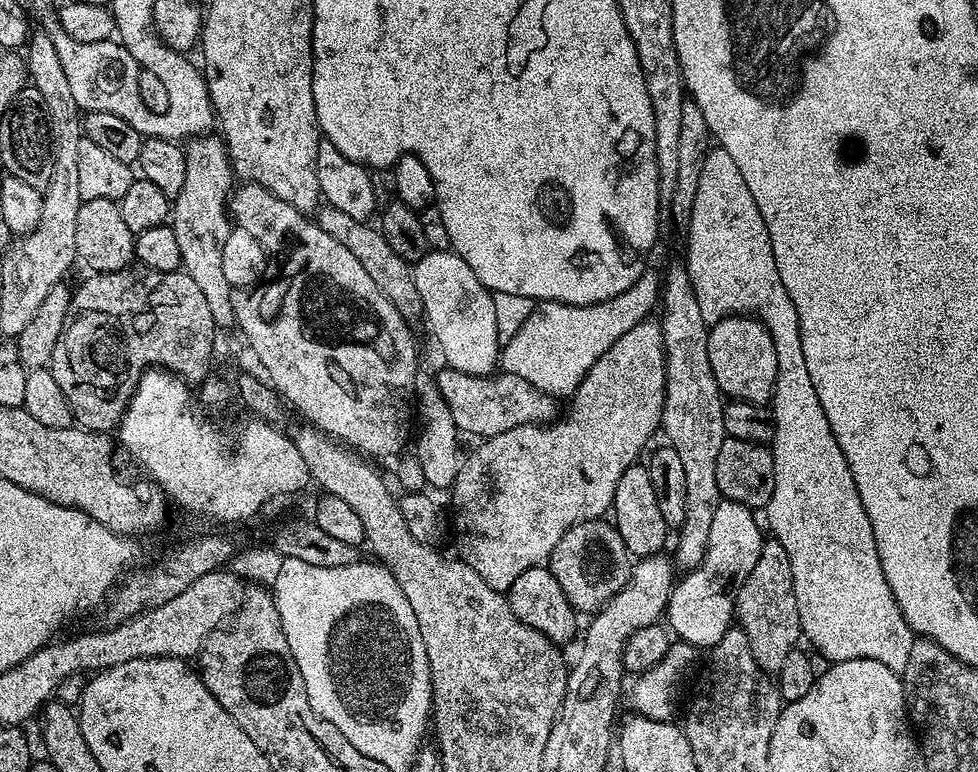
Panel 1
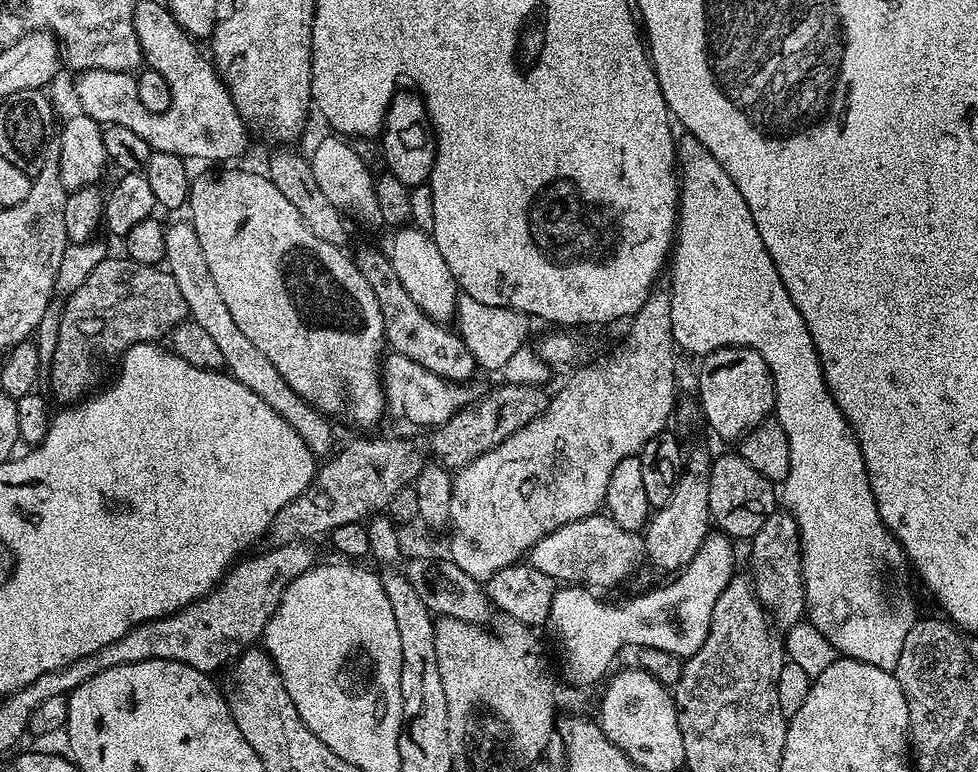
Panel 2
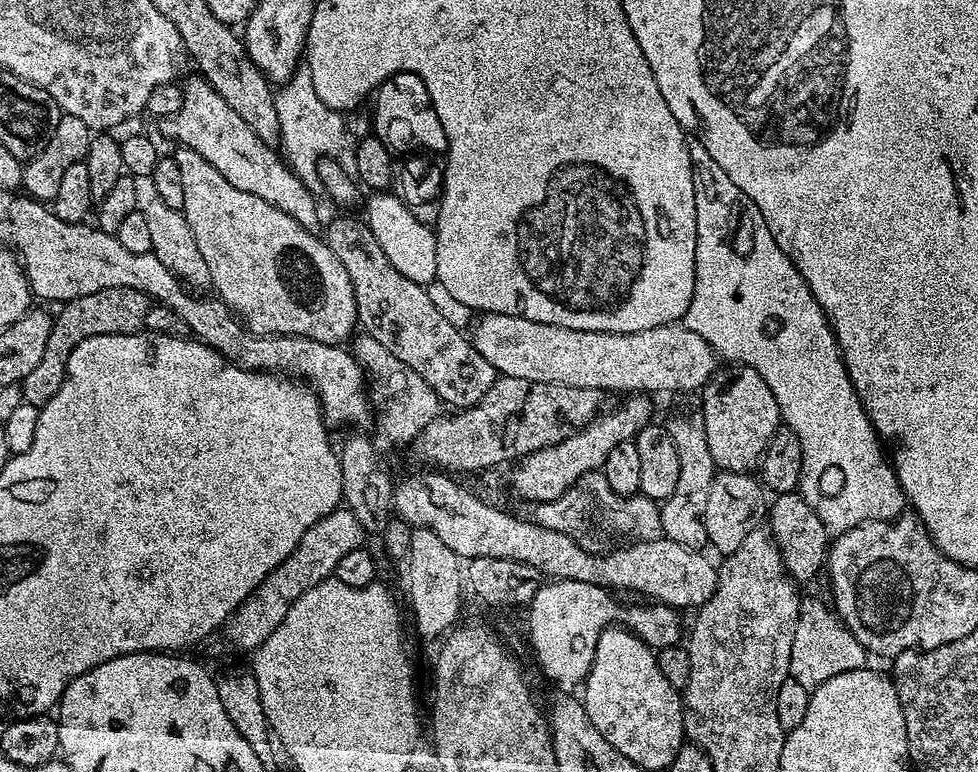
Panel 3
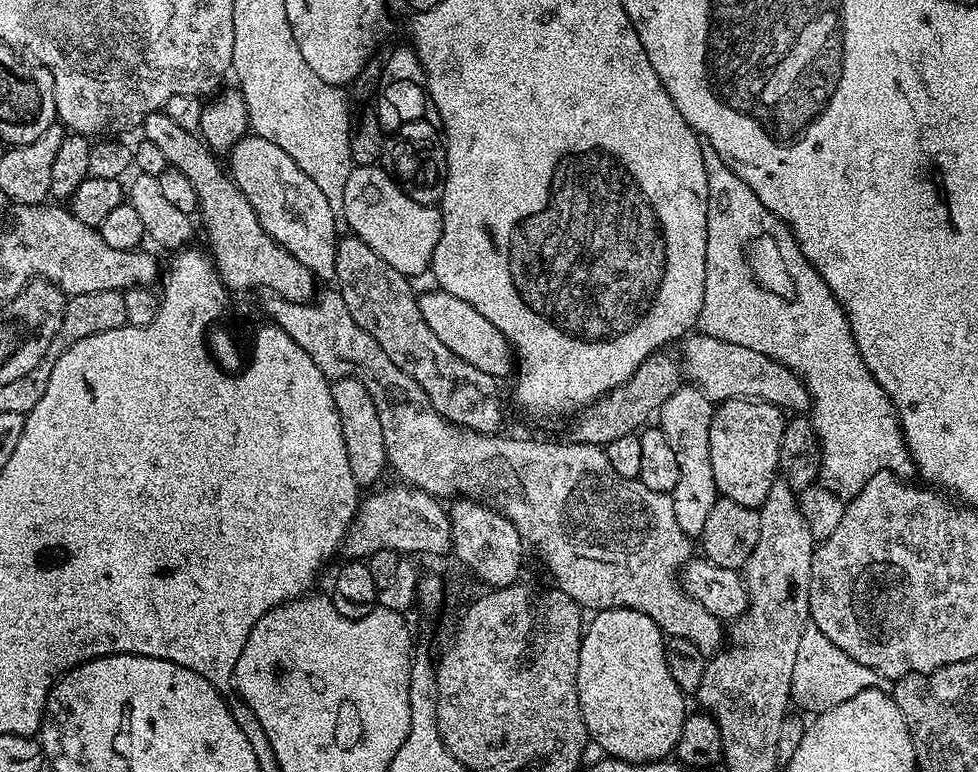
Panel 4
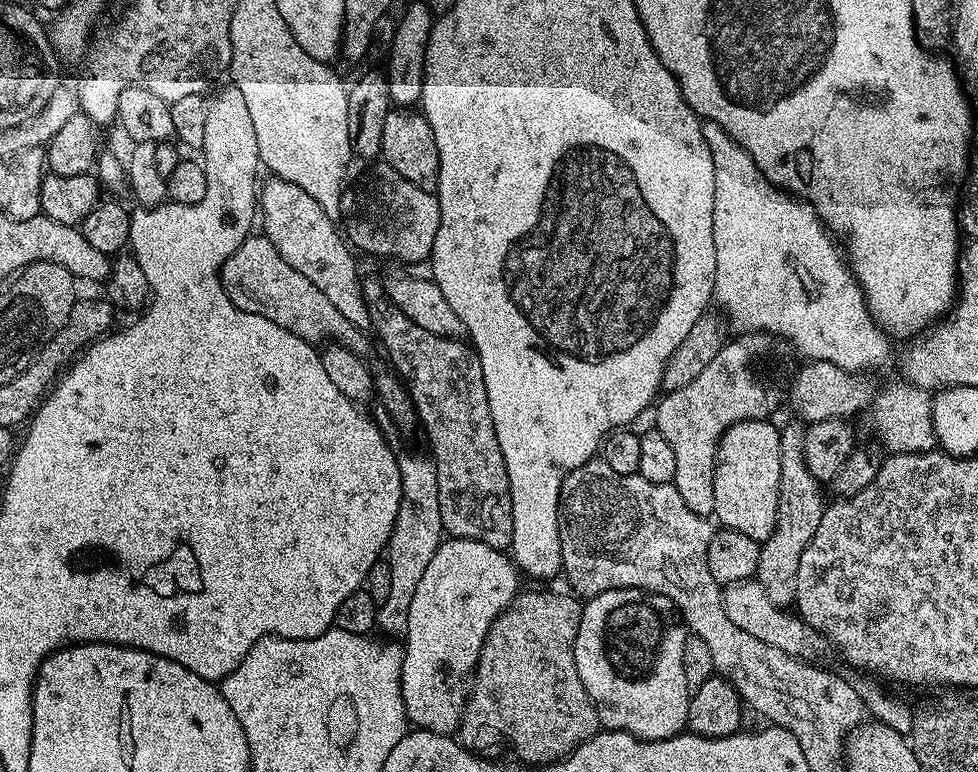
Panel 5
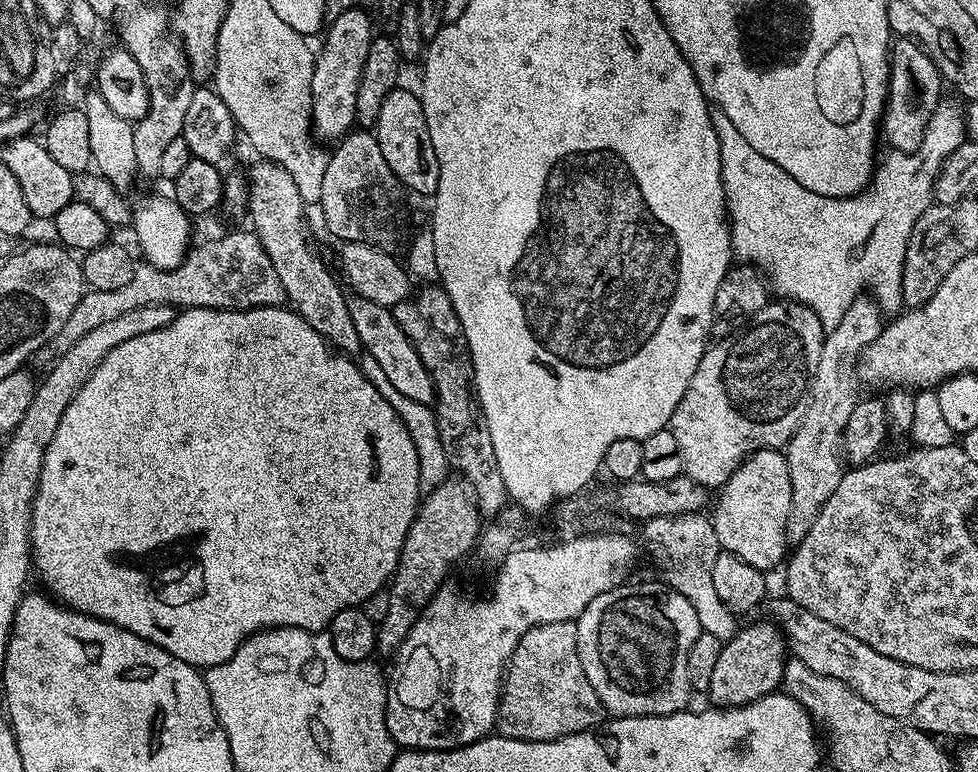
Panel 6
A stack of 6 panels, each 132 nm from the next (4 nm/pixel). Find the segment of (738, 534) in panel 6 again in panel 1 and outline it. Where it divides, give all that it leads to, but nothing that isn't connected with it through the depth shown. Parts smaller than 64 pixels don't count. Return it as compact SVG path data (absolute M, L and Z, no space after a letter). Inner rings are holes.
M726 316L708 329L706 351L710 353L710 370L714 370L714 382L728 400L741 400L750 404L767 405L778 378L778 354L774 354L774 340L761 320L751 316Z

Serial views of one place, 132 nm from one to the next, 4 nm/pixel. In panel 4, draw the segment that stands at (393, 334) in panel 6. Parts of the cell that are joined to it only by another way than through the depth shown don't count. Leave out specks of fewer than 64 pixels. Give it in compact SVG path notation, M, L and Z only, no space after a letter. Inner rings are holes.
M255 134L242 137L232 147L232 151L227 153L226 164L230 178L250 202L254 214L258 214L258 222L266 234L294 254L294 258L298 258L298 262L302 262L313 276L321 281L331 281L336 274L338 222L334 218L334 210L330 210L326 203L326 194L318 190L314 178L306 175L298 162L282 150L282 146L274 146L274 142L266 142L266 138Z

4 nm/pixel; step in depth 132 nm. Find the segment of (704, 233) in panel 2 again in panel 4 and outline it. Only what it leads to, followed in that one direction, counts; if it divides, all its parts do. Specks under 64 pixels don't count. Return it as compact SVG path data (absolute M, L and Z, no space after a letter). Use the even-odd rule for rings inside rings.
M701 139L700 145L708 183L708 217L706 218L706 290L702 298L702 310L698 321L699 331L703 335L713 336L722 342L734 342L734 346L750 346L750 350L758 350L758 354L766 354L770 358L774 358L804 381L810 401L812 428L816 431L816 437L820 439L820 470L825 481L833 480L833 482L828 482L835 485L837 489L845 488L848 494L855 494L860 491L862 486L866 486L866 482L870 482L870 478L874 478L874 474L879 472L908 474L904 472L909 471L911 473L914 468L912 456L908 452L904 435L900 429L900 419L896 416L896 407L892 405L890 398L882 390L882 386L878 386L878 382L870 374L870 370L866 370L866 362L862 362L862 358L858 354L858 346L854 342L854 334L850 330L850 322L846 318L844 307L836 301L830 286L826 286L822 274L818 274L818 270L814 270L811 262L804 257L792 229L782 223L770 210L766 210L766 206L762 206L762 202L758 202L758 194L754 194L754 190L750 190L750 186L746 186L746 182L742 182L742 178L738 178L738 174L734 174L734 170L730 170L730 166L726 166L726 162L722 162L722 158L718 158L718 150L714 150L714 146L710 146L710 142Z

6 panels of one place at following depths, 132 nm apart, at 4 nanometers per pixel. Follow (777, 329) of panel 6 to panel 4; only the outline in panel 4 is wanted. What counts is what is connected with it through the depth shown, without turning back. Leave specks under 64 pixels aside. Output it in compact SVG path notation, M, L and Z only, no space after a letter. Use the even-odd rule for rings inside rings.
M682 386L666 402L658 413L658 426L666 434L674 454L678 454L678 486L670 493L674 502L674 514L678 526L687 536L699 538L702 526L714 502L718 498L714 470L710 470L710 422L714 411L713 401L707 400L704 393L695 386Z

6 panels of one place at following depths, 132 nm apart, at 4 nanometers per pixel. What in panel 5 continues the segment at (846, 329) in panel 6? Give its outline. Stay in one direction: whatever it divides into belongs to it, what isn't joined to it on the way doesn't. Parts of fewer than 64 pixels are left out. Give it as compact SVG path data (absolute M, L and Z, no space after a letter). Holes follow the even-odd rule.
M800 422L783 425L780 428L780 453L782 454L782 474L778 478L778 518L774 526L774 534L760 545L758 570L755 579L766 590L772 602L781 606L792 606L796 603L798 590L798 562L802 562L802 550L814 538L814 530L818 530L818 522L822 522L822 514L826 507L826 499L820 493L821 481L806 470L804 457L804 429Z

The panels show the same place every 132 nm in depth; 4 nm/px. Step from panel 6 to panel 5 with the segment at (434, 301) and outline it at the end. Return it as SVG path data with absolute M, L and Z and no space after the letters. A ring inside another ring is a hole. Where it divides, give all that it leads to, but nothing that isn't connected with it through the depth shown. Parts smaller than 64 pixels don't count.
M381 280L363 281L364 297L372 319L371 329L376 332L388 356L392 359L395 375L406 381L412 399L415 419L420 420L432 447L430 457L437 470L438 503L441 506L441 522L445 533L457 540L486 542L501 550L512 547L514 518L512 517L512 495L502 450L498 446L498 434L494 430L494 418L490 414L490 402L486 398L486 382L482 378L482 362L471 343L450 336L435 336L422 326L414 326L398 306L394 306L386 295L386 284Z

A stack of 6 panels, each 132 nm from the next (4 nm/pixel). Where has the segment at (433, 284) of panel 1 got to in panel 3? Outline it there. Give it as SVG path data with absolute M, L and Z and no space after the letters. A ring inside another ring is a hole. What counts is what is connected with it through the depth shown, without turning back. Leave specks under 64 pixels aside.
M390 192L373 193L370 198L364 218L371 232L378 239L378 244L385 251L386 258L389 258L391 265L403 277L427 286L436 279L438 270L435 231L429 225L414 218L410 210L402 205L401 200Z

